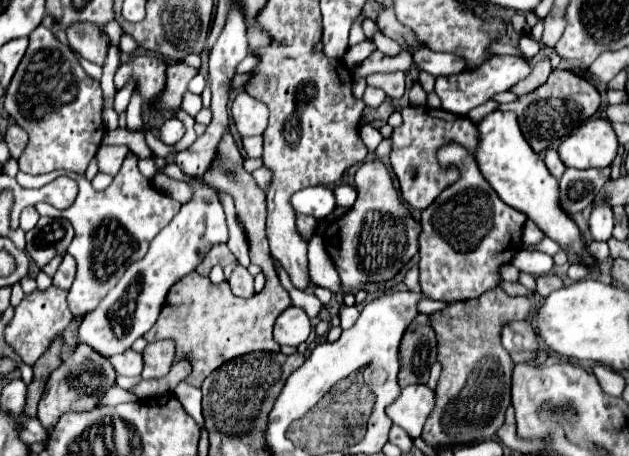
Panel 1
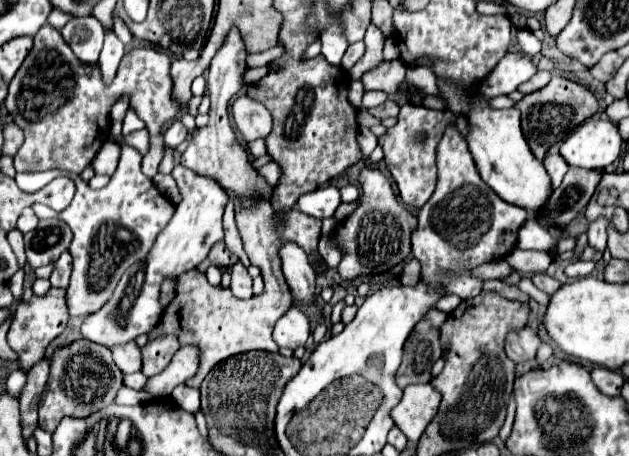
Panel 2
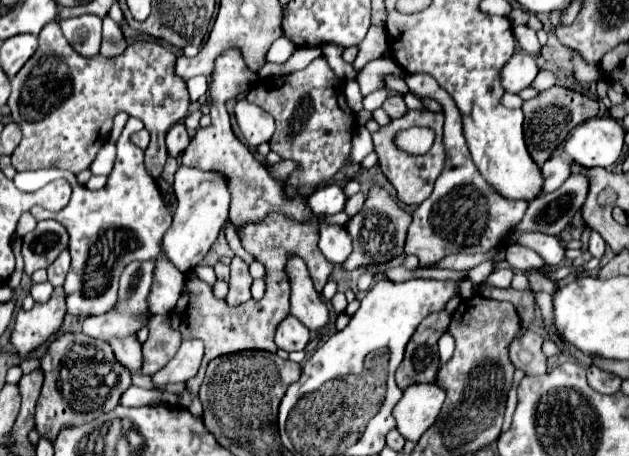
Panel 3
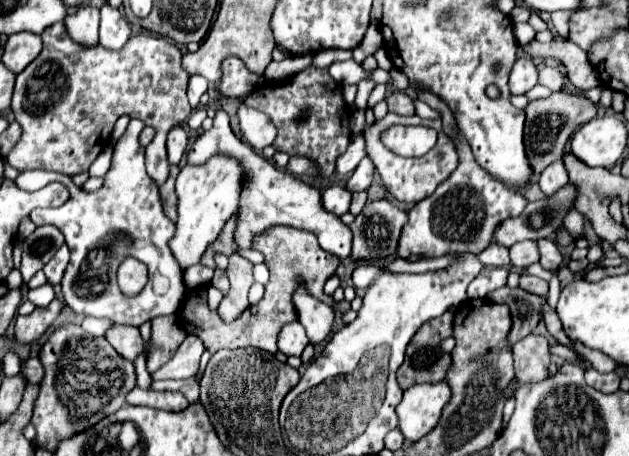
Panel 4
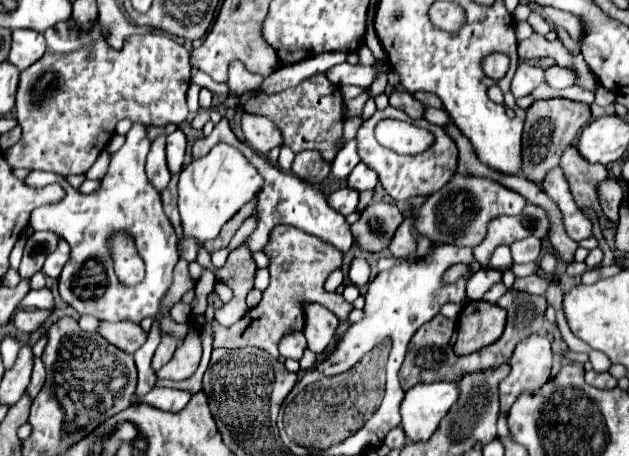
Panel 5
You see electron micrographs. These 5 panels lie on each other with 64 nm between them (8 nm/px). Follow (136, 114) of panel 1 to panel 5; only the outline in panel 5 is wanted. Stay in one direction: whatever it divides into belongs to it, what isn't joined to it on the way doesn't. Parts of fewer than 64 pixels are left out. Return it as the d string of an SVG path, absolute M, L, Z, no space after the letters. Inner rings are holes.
M138 122L132 124L132 128L126 134L124 146L112 154L110 168L102 178L102 186L92 194L82 194L80 190L72 188L64 176L54 172L34 170L26 176L26 180L42 184L58 182L66 190L66 198L62 202L36 208L30 216L30 224L34 230L52 230L70 244L70 262L64 266L58 284L62 300L68 306L72 306L78 314L90 314L98 320L108 322L128 320L140 324L146 316L156 318L160 314L160 302L172 286L172 272L178 262L178 238L162 210L160 194L156 192L156 188L152 188L152 182L146 178L144 164L148 150L150 140L146 138L146 126ZM118 228L124 228L134 238L138 254L146 264L146 278L132 288L120 284L120 280L114 274L112 256L108 252L110 232L118 232Z

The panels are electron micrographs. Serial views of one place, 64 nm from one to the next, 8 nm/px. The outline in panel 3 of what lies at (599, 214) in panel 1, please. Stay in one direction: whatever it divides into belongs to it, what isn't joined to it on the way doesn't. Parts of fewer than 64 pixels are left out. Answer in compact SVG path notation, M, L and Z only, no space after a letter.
M592 230L592 234L590 234L590 244L588 244L588 250L592 252L592 256L596 256L596 258L600 258L602 254L604 254L604 248L606 248L606 242L604 242L604 238L596 232L596 230Z

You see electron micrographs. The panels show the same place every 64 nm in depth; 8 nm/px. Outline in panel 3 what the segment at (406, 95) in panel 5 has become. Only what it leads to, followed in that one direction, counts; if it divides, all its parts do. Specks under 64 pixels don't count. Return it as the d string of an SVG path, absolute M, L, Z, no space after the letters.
M390 96L386 98L386 102L382 104L382 110L390 116L390 118L400 118L406 112L406 104L400 96Z

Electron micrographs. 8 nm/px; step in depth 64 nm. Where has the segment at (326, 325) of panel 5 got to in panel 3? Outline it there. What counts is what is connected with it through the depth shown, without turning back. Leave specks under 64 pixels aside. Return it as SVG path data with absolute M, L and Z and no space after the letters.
M290 256L286 262L286 274L292 288L292 298L290 298L292 314L300 322L304 322L310 330L326 326L330 318L330 310L326 302L320 298L320 294L316 292L304 260L298 256Z

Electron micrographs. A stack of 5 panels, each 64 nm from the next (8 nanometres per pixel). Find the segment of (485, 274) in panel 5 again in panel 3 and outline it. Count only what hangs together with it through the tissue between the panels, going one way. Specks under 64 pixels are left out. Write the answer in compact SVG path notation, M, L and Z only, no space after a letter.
M500 266L496 272L490 274L490 278L486 282L494 284L494 286L500 286L500 288L508 288L510 282L512 282L512 278L514 278L514 270Z

